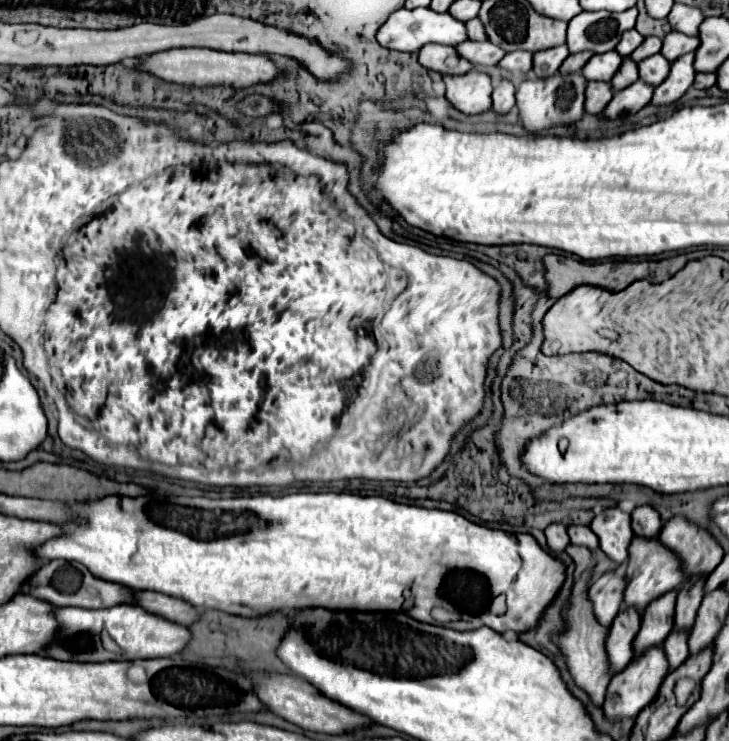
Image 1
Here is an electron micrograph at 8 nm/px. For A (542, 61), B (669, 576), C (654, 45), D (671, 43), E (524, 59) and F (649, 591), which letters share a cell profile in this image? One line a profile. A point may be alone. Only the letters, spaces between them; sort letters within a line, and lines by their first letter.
A
B F
C
D
E

